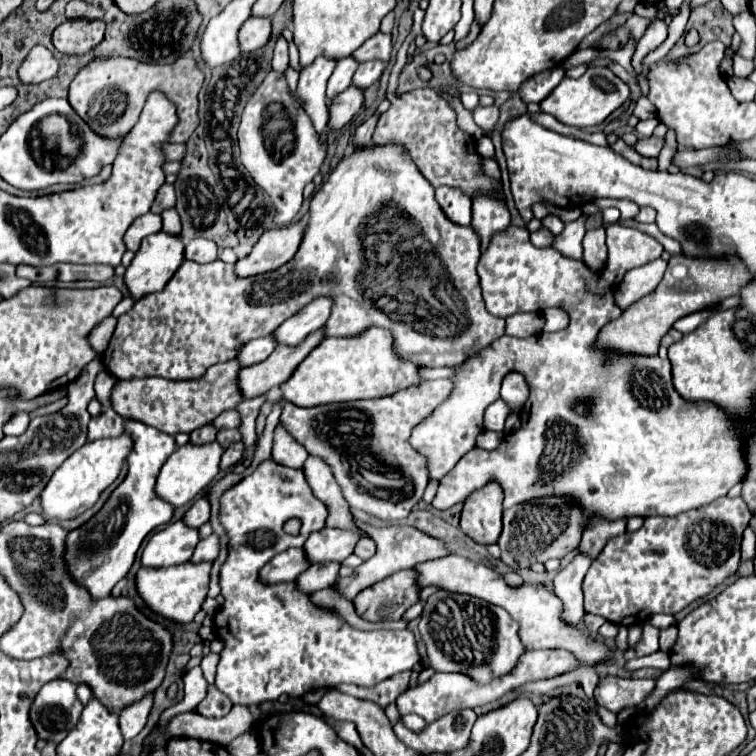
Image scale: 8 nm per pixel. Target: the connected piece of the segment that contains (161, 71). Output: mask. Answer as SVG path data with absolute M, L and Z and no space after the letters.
M181 56L173 64L145 64L131 58L97 58L79 72L69 86L69 104L99 136L123 138L137 124L147 96L155 90L163 92L179 112L179 124L171 132L169 142L187 142L199 124L197 94L203 82L203 70L191 56Z

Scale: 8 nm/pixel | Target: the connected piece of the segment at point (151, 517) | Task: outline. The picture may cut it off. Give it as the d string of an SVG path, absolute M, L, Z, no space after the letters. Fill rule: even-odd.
M125 420L125 432L133 440L133 448L127 456L127 476L125 480L111 492L103 508L87 520L83 526L71 530L65 538L65 564L69 576L87 588L93 600L107 598L113 590L113 586L129 572L129 568L135 562L135 554L143 542L143 538L167 524L173 516L173 506L159 500L153 492L155 478L165 464L165 460L175 452L177 444L171 434L159 432L157 428L151 428L139 420ZM91 558L99 558L95 564Z

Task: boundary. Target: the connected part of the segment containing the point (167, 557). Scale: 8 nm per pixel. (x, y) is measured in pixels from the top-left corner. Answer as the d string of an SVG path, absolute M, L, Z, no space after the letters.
M181 520L173 522L149 538L141 554L141 566L167 568L183 564L191 558L197 542L199 534L195 528L185 526Z

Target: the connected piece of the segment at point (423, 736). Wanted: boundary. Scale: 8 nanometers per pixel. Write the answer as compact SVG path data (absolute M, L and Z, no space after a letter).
M473 710L449 712L443 718L427 724L421 732L413 732L403 726L400 718L393 726L397 738L419 754L431 752L455 752L467 746L467 734L471 732Z

